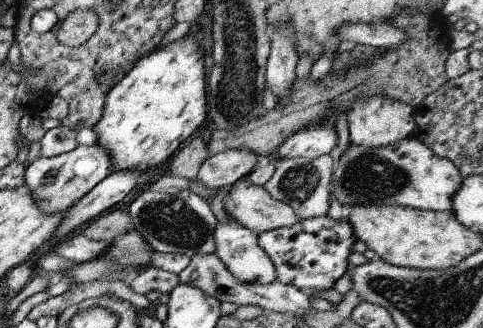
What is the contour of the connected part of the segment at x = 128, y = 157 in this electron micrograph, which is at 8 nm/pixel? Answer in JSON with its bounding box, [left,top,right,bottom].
[91,36,207,173]

